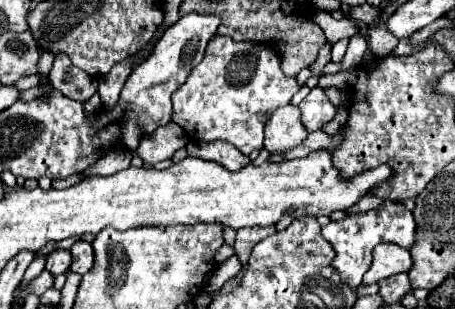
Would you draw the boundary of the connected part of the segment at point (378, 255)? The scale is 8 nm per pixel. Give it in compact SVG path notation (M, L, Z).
M377 244L377 248L373 250L373 264L365 272L363 284L367 286L373 282L379 282L381 278L391 276L391 272L393 276L399 272L409 272L411 266L413 266L413 260L407 248L401 248L399 244Z

